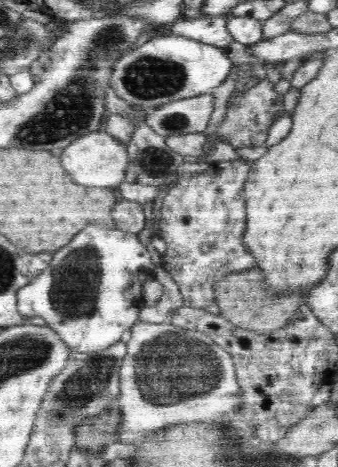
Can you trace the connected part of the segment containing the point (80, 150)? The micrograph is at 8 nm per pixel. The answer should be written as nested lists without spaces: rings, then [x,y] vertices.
[[[99,129],[75,139],[62,151],[61,163],[71,179],[85,187],[116,188],[125,182],[125,172],[129,165],[127,148],[119,140],[109,135],[105,130]]]

